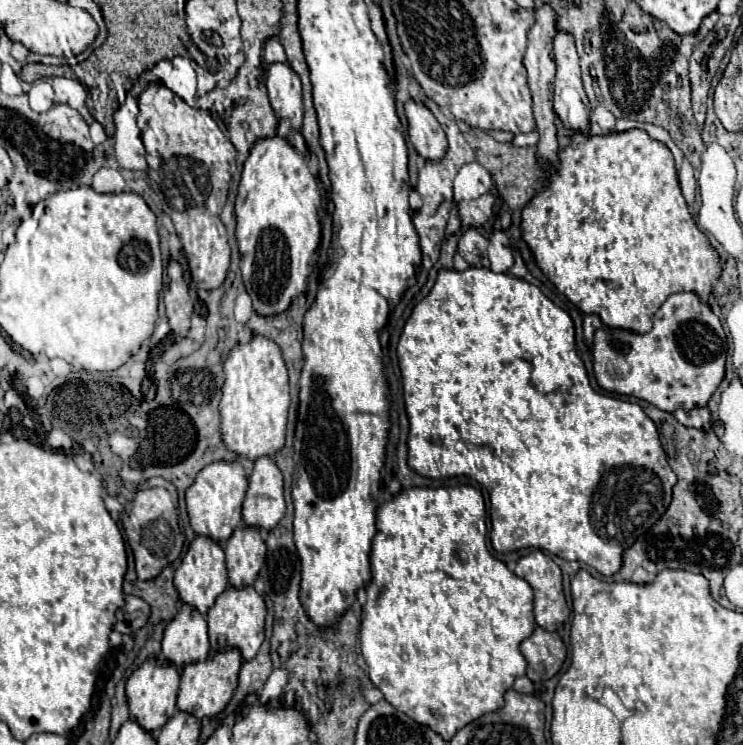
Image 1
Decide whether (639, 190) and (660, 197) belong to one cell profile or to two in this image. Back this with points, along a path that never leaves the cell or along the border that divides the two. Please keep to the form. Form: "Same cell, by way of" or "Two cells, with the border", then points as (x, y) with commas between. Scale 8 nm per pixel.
Same cell, by way of (649, 192)

